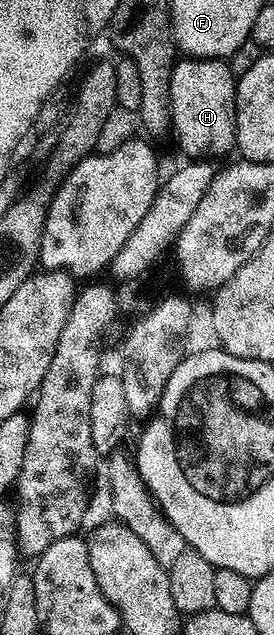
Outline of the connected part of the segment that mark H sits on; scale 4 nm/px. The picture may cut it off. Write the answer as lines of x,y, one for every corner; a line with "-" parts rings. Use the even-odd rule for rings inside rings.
185,57
178,60
171,71
171,126
172,136
177,136
181,149
189,159
214,159
232,150
236,139
236,119
234,101
237,93
237,81
229,70
228,60
216,57

